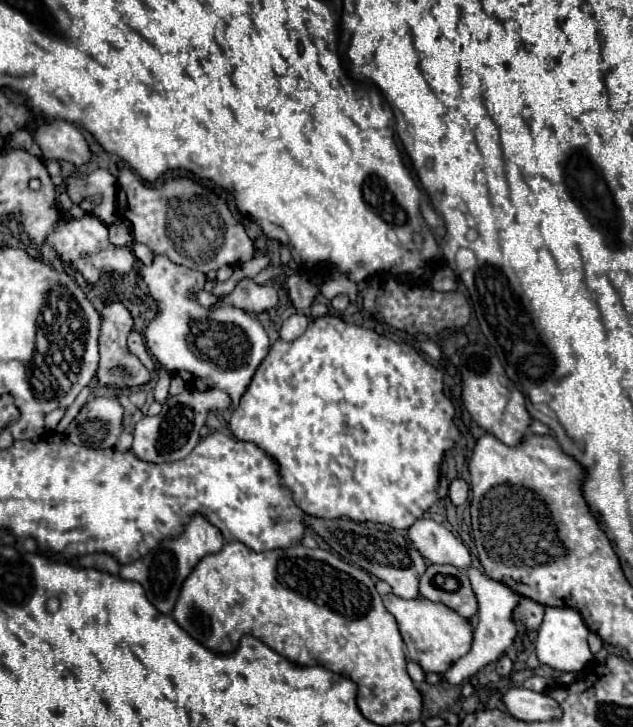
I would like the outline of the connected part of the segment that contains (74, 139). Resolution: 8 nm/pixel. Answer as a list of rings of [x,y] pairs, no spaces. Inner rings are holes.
[[[67,121],[39,125],[33,137],[41,147],[45,159],[59,159],[71,165],[85,165],[91,159],[91,151],[83,133],[79,127]]]

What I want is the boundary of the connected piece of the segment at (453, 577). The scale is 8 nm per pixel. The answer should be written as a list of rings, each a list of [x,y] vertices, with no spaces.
[[[429,565],[419,581],[419,591],[425,599],[443,603],[469,621],[477,613],[477,599],[469,577],[453,565]]]

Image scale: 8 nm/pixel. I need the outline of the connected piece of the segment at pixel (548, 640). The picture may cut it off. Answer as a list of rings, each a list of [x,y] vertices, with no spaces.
[[[545,607],[545,619],[541,623],[541,629],[539,629],[539,635],[535,641],[537,659],[543,665],[549,665],[561,673],[583,671],[593,661],[593,653],[589,651],[589,645],[587,645],[587,635],[589,635],[589,629],[585,627],[581,615],[575,609]]]

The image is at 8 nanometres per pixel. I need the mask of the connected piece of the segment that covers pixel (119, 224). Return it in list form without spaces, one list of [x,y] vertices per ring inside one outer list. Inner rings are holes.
[[[115,221],[113,225],[109,225],[109,241],[113,245],[129,245],[133,241],[129,227],[123,225],[123,221]]]

